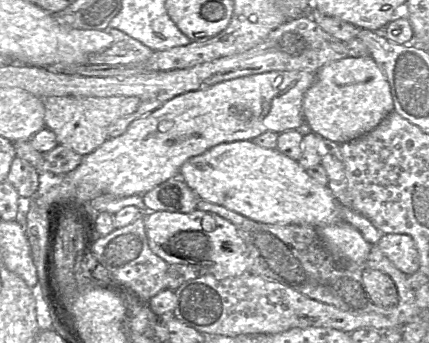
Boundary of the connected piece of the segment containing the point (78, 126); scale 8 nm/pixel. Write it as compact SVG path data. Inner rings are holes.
M47 97L42 98L45 107L45 126L52 130L59 145L64 145L85 156L96 150L108 139L108 128L117 119L132 114L139 105L136 97Z

